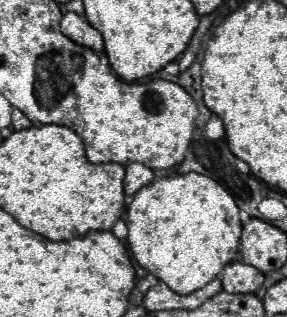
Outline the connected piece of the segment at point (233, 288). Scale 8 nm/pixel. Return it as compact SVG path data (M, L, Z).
M231 262L221 274L221 286L225 292L237 292L237 294L253 294L259 288L257 282L259 270L243 264L243 262Z

